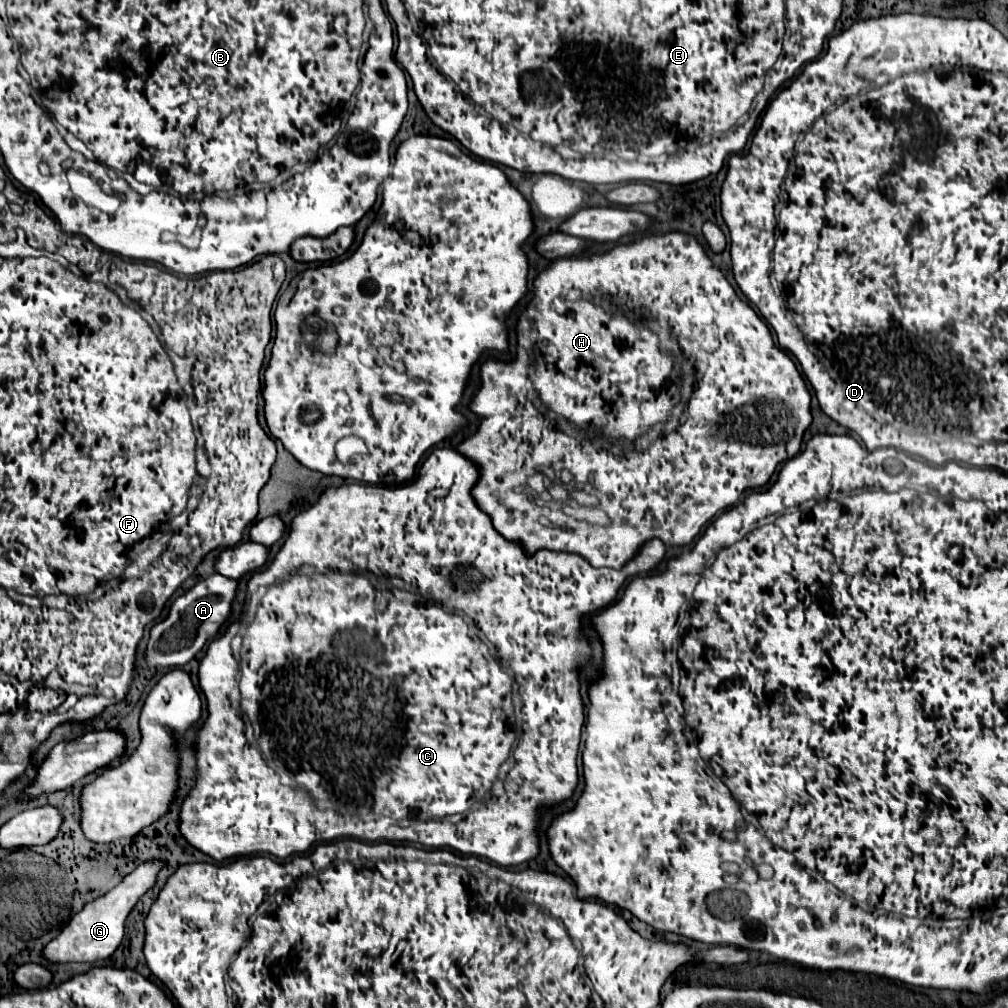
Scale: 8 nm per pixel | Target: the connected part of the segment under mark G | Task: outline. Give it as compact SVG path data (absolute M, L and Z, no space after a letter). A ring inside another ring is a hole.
M145 862L137 866L129 876L123 878L119 886L109 890L105 896L85 904L85 908L71 916L71 920L61 928L61 932L43 948L43 958L51 964L67 964L67 962L97 962L107 960L121 944L123 930L125 930L125 918L135 908L137 900L153 886L157 880L157 862Z

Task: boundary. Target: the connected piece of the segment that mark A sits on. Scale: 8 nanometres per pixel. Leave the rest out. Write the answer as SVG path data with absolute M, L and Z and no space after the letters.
M213 574L201 580L199 584L195 584L187 594L179 596L171 604L167 618L151 628L145 650L145 664L151 670L185 666L211 638L215 638L221 624L229 618L235 590L237 590L237 580L221 578L221 574Z

